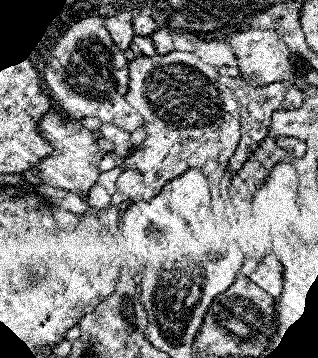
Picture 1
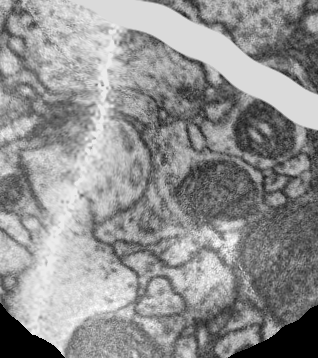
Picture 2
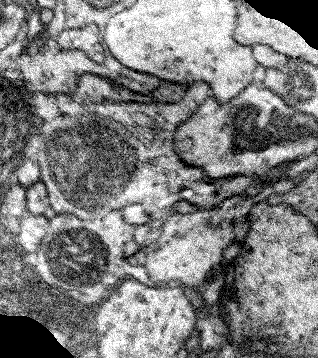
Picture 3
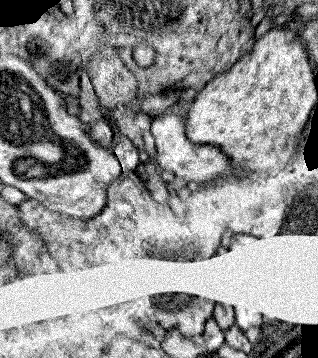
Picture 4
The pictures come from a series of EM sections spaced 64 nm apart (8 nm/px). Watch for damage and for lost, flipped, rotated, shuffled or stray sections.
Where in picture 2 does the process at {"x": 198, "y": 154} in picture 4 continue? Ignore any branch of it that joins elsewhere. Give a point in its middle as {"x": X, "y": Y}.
{"x": 167, "y": 79}

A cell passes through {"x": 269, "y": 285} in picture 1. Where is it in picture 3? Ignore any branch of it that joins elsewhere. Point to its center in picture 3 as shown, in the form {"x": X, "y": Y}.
{"x": 265, "y": 56}

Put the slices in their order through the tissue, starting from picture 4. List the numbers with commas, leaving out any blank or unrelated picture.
4, 1, 3, 2

